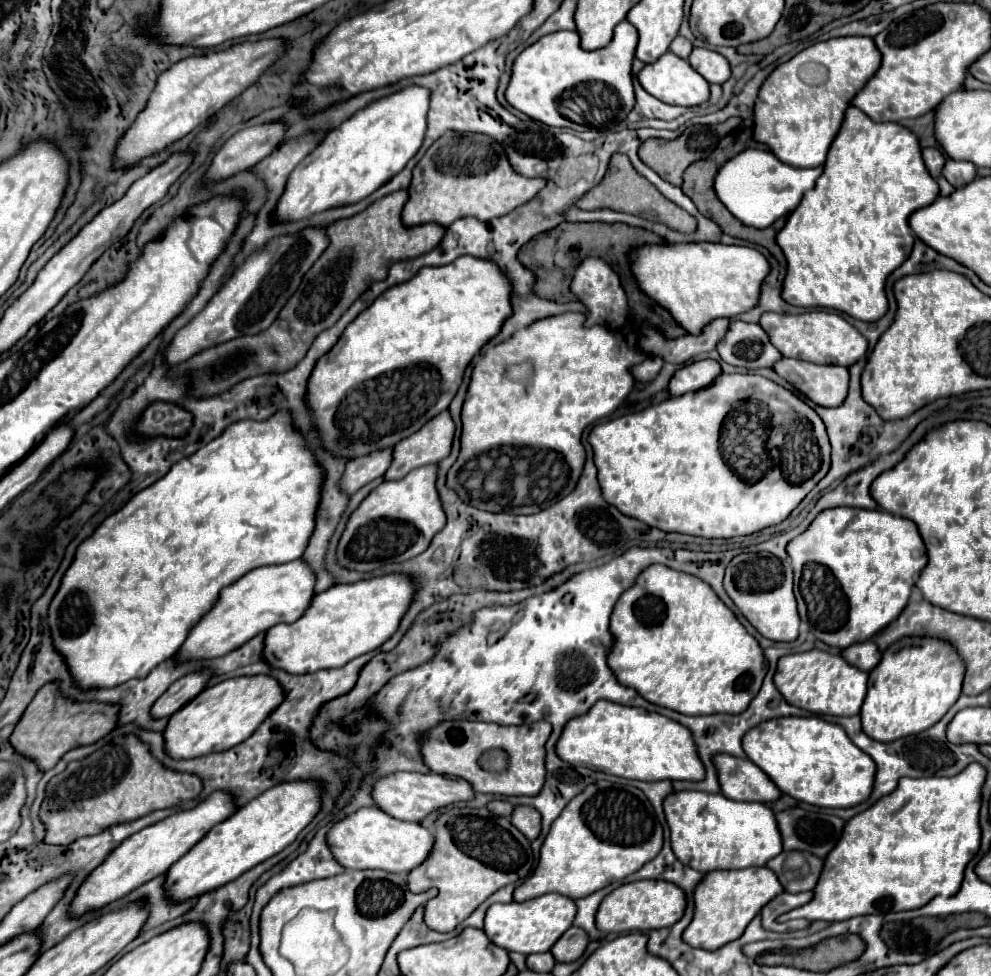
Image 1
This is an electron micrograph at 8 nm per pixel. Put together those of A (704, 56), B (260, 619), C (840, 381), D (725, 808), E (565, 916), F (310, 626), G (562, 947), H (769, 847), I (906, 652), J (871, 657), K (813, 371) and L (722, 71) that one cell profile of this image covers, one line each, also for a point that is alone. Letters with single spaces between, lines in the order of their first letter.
A L
B
C K
D H
E
F
G
I
J

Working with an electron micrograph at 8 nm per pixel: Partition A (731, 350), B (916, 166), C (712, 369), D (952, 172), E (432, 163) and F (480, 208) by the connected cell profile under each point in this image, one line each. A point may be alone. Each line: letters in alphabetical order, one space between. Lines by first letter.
A
B
C
D
E F

